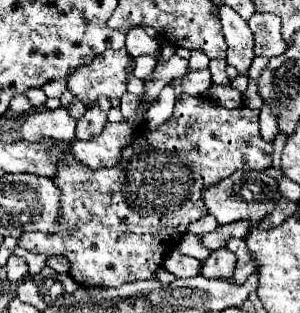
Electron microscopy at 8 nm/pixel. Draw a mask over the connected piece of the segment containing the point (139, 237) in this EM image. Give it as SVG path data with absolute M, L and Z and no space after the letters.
M181 97L169 123L163 123L157 131L139 129L135 143L123 149L119 165L93 171L81 163L61 161L59 173L53 177L53 183L65 195L65 199L61 199L59 231L53 235L25 232L17 245L31 253L65 255L71 263L71 277L83 287L121 287L137 279L153 279L159 269L159 257L187 233L191 221L207 215L201 191L235 171L265 171L271 167L271 157L273 143L261 139L257 111L245 105L239 109L225 109L199 97Z

